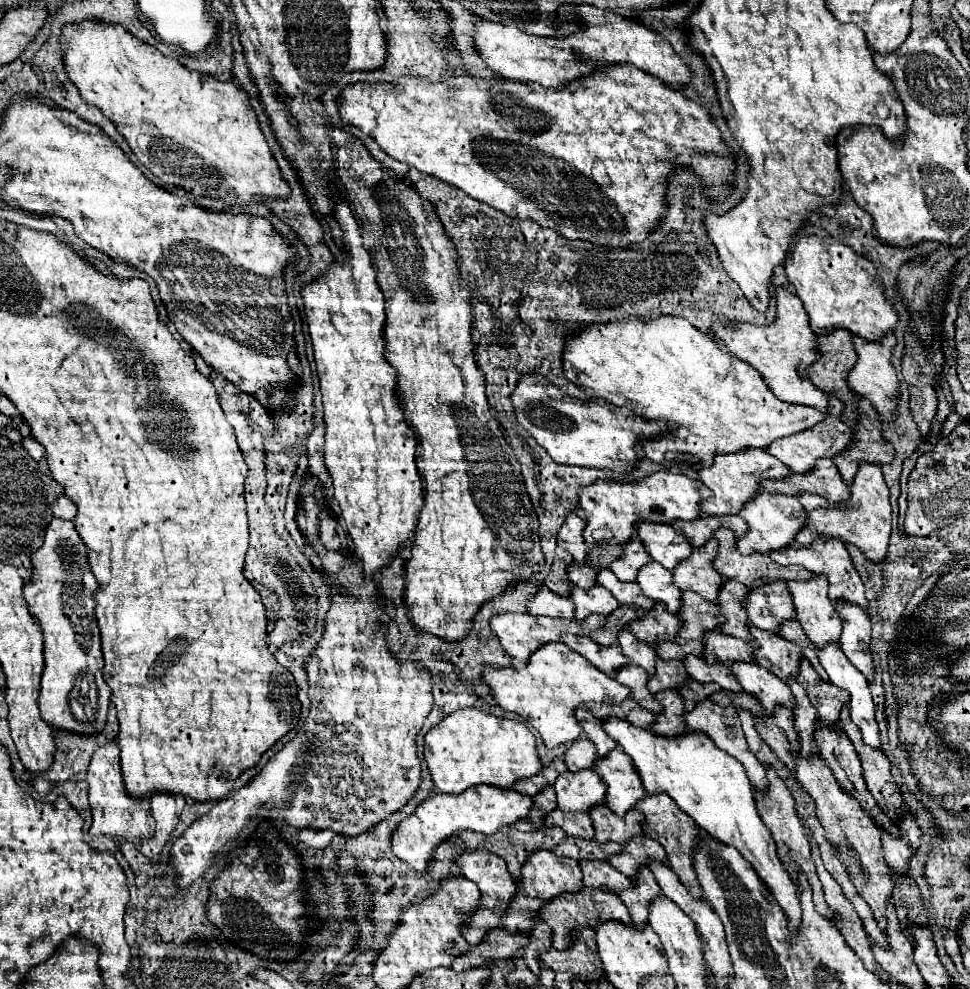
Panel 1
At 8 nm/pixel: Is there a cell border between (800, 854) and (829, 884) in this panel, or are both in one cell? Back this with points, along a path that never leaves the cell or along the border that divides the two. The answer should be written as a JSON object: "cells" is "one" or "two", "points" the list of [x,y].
{"cells":"two","points":[[807,832],[807,838],[811,845],[811,858],[816,866],[818,877],[822,882],[826,903],[835,911],[835,922]]}

